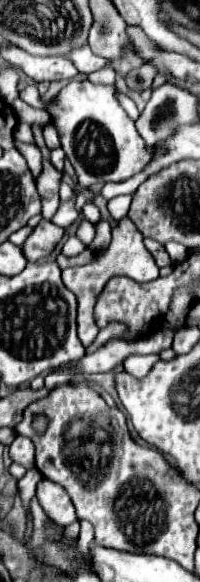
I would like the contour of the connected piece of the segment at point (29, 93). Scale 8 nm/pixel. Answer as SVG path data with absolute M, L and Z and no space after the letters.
M27 86L25 90L21 90L19 98L21 98L23 102L27 102L29 106L33 106L33 108L43 108L43 102L41 102L39 92L37 92L37 88L35 88L35 86Z

